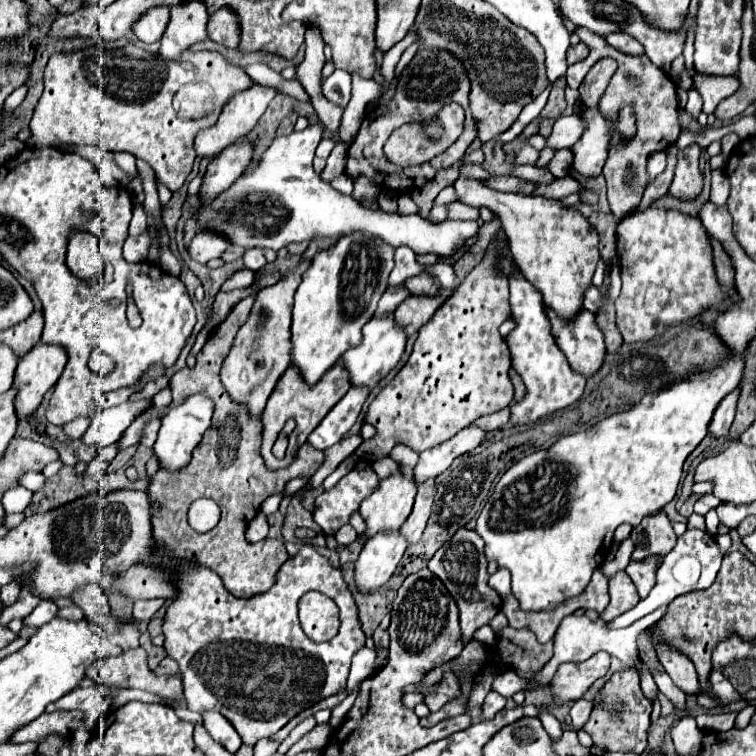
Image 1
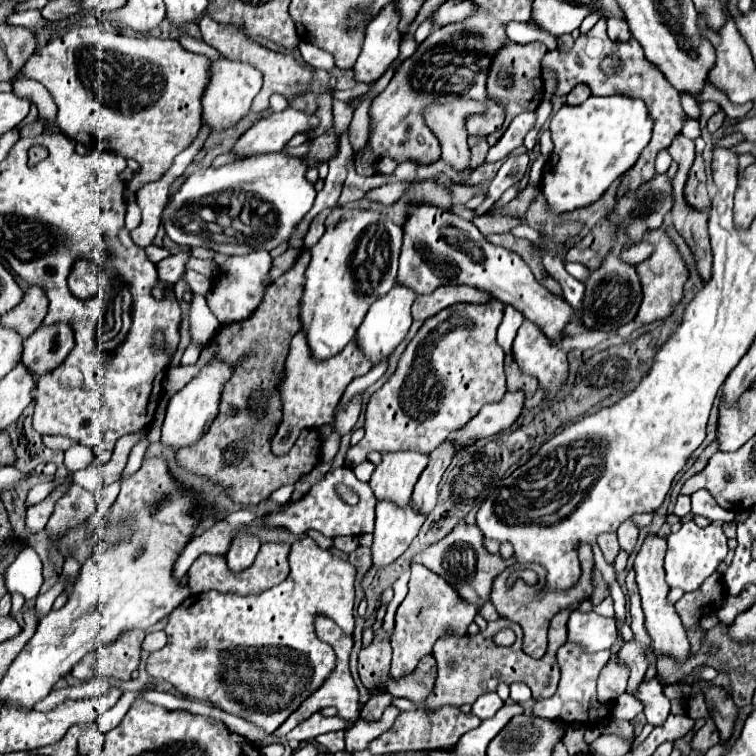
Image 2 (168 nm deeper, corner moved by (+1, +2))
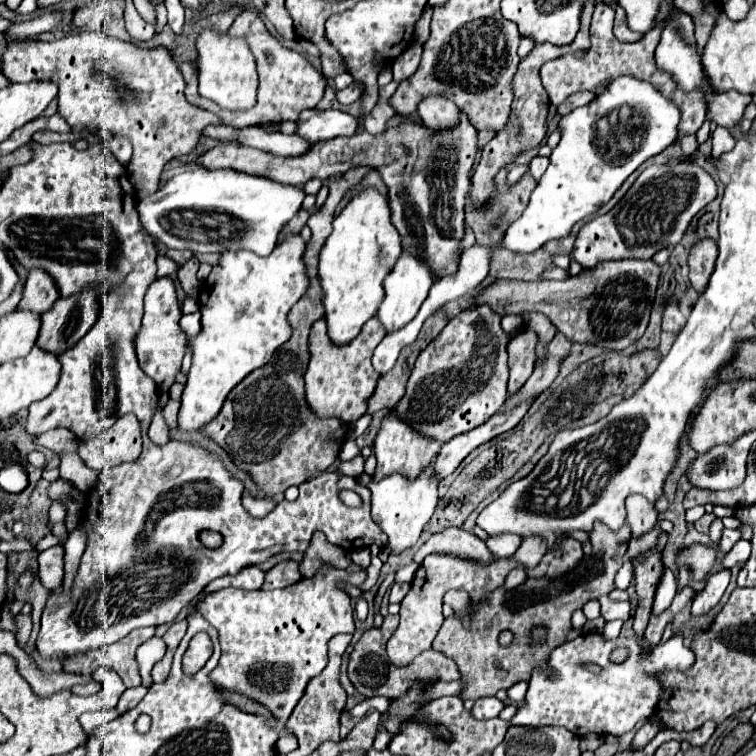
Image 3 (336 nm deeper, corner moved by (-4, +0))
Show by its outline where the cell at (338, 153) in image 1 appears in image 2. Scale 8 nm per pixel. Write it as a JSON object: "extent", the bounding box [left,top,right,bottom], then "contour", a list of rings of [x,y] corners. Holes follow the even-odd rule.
{"extent":[332,98,353,139],"contour":[[[332,98],[332,111],[334,118],[333,131],[337,139],[348,129],[353,117],[353,109],[337,98]]]}

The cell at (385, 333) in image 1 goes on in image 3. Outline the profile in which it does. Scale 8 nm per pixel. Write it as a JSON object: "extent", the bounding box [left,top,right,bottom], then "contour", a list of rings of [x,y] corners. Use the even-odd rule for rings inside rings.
{"extent":[378,251,432,333],"contour":[[[402,251],[398,263],[394,265],[394,271],[390,271],[390,275],[386,277],[386,283],[384,283],[386,297],[378,309],[378,319],[380,319],[382,327],[386,329],[386,333],[394,333],[394,331],[402,329],[416,317],[418,307],[422,305],[422,299],[426,299],[426,295],[430,291],[430,283],[432,283],[432,273],[428,271],[428,267],[422,261],[418,261],[416,257],[412,257],[410,253]]]}

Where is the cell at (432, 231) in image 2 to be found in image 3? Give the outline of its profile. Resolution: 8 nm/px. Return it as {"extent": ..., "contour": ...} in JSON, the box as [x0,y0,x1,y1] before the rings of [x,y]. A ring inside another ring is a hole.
{"extent":[198,115,476,279],"contour":[[[462,115],[462,123],[454,131],[428,131],[426,127],[404,123],[390,127],[384,135],[370,135],[366,131],[352,137],[334,137],[330,141],[314,143],[308,153],[300,157],[276,157],[260,149],[238,143],[222,143],[198,157],[198,163],[210,169],[234,167],[250,171],[252,175],[270,175],[280,183],[298,183],[302,187],[308,179],[328,181],[336,173],[346,173],[356,165],[370,165],[380,171],[390,191],[392,223],[400,231],[402,249],[428,265],[434,279],[454,275],[460,267],[460,241],[464,237],[464,199],[456,197],[468,191],[472,163],[476,155],[476,129]]]}

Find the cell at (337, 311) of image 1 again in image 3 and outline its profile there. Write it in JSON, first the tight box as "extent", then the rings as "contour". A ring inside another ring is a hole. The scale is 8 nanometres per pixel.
{"extent":[318,189,402,347],"contour":[[[366,189],[354,195],[354,199],[344,207],[340,215],[332,221],[332,233],[326,239],[320,257],[318,257],[318,281],[322,287],[322,305],[324,305],[324,321],[328,327],[328,337],[336,347],[348,345],[362,329],[362,325],[372,319],[384,299],[384,279],[396,265],[402,253],[400,247],[400,233],[390,221],[390,207],[388,201],[376,191]]]}

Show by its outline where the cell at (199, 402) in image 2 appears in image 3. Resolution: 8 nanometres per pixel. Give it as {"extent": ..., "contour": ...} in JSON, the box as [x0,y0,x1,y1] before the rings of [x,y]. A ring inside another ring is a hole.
{"extent":[178,235,306,431],"contour":[[[300,235],[286,237],[280,247],[276,247],[268,257],[258,257],[252,251],[226,251],[218,265],[212,267],[212,273],[202,285],[200,291],[200,311],[202,311],[202,333],[194,339],[194,361],[188,373],[186,389],[182,393],[178,429],[196,431],[208,425],[222,411],[226,395],[236,387],[248,373],[268,363],[272,353],[290,337],[290,325],[286,321],[292,305],[306,291],[306,269],[302,263],[304,241]]]}

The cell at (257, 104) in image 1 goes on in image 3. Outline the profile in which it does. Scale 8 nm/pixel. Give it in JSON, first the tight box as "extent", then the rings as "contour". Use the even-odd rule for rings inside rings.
{"extent":[198,29,258,111],"contour":[[[204,29],[198,35],[198,81],[200,95],[218,103],[222,109],[246,111],[256,105],[258,93],[258,73],[250,47],[244,39],[234,39],[230,35],[218,35]]]}

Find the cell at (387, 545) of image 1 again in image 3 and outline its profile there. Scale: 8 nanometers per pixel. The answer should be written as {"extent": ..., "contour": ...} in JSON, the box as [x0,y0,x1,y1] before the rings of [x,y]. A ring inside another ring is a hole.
{"extent":[368,471,438,553],"contour":[[[422,471],[422,475],[418,475],[416,481],[408,481],[402,475],[390,475],[378,483],[372,481],[368,487],[372,491],[372,519],[388,535],[390,551],[402,553],[410,549],[418,541],[422,529],[426,527],[436,509],[438,479],[434,479],[432,473]]]}

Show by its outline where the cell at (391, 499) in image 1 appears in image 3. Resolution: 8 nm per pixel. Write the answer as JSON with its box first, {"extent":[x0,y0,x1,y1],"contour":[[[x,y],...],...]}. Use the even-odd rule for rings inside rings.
{"extent":[374,415,440,481],"contour":[[[386,415],[382,421],[382,427],[374,439],[374,455],[378,459],[374,481],[384,479],[386,475],[392,475],[392,473],[400,473],[406,479],[414,481],[424,469],[430,467],[432,457],[436,457],[438,451],[440,451],[440,441],[422,437],[420,433],[412,431],[412,427],[408,427],[404,421],[398,421],[398,417]]]}

